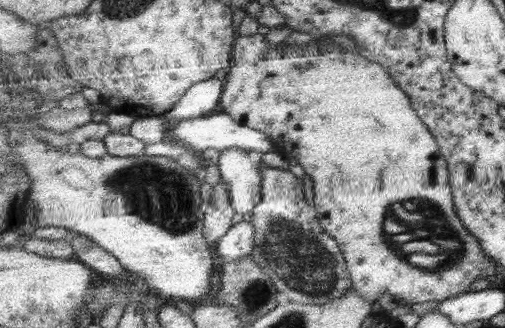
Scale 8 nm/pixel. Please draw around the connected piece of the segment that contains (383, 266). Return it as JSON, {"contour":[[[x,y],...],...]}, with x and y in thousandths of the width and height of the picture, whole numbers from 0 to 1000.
{"contour":[[[616,116],[598,122],[590,137],[602,143],[598,149],[598,180],[602,186],[527,186],[517,183],[511,186],[511,198],[507,198],[507,210],[503,201],[495,201],[495,229],[471,229],[471,216],[455,216],[451,226],[451,247],[442,284],[440,296],[440,326],[442,338],[459,348],[459,363],[469,366],[471,375],[487,378],[487,384],[501,387],[503,393],[511,393],[515,399],[523,399],[531,405],[531,412],[543,421],[543,433],[547,433],[547,463],[554,463],[554,470],[570,479],[572,473],[580,476],[598,509],[606,518],[610,534],[622,534],[622,552],[630,558],[626,564],[626,576],[630,582],[642,582],[642,588],[624,585],[624,601],[628,619],[624,628],[630,634],[630,643],[636,646],[636,674],[638,686],[646,695],[646,704],[651,704],[655,716],[671,738],[675,747],[677,768],[683,771],[685,793],[691,805],[693,835],[699,841],[699,857],[703,866],[703,878],[709,890],[717,893],[717,899],[725,899],[723,912],[733,921],[750,921],[764,893],[774,896],[786,918],[802,915],[812,930],[836,927],[836,924],[853,924],[853,921],[879,921],[897,905],[907,905],[909,899],[921,896],[929,890],[931,875],[935,875],[935,863],[939,857],[958,845],[960,838],[960,814],[962,796],[966,796],[966,777],[960,765],[960,756],[954,750],[952,732],[937,716],[937,707],[923,692],[919,671],[911,665],[911,652],[907,652],[907,640],[903,631],[901,601],[899,601],[899,573],[895,558],[891,558],[891,506],[889,488],[883,485],[883,476],[875,466],[873,439],[867,436],[865,415],[857,409],[857,399],[850,390],[850,378],[836,363],[834,351],[828,345],[826,329],[820,326],[818,302],[812,296],[810,284],[800,277],[794,265],[794,256],[788,253],[784,241],[774,229],[772,216],[764,216],[756,198],[749,198],[749,192],[733,192],[725,174],[717,174],[717,168],[705,168],[705,162],[681,162],[681,155],[673,155],[673,149],[657,149],[657,155],[638,155],[638,137],[634,137],[634,125],[618,125]]]}

